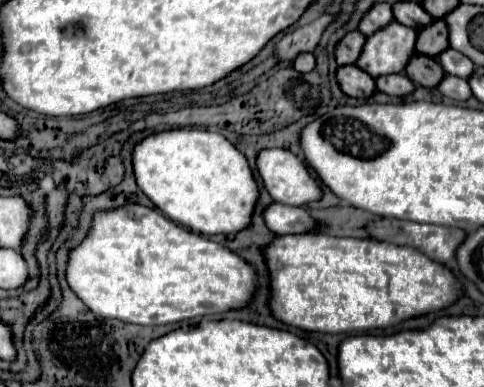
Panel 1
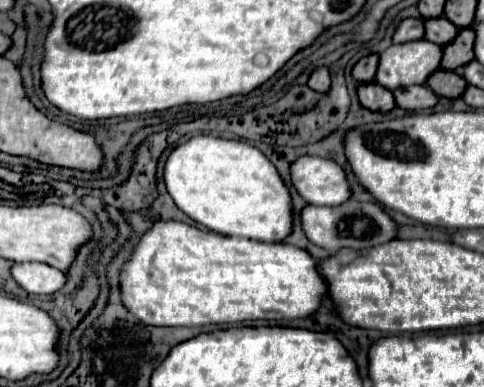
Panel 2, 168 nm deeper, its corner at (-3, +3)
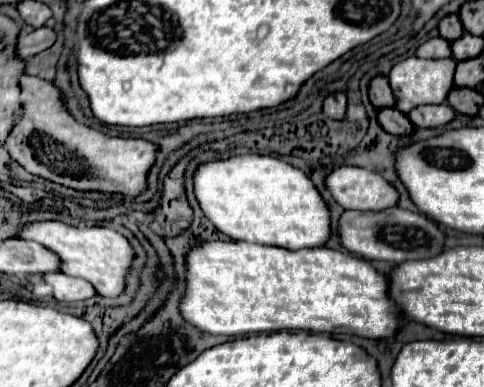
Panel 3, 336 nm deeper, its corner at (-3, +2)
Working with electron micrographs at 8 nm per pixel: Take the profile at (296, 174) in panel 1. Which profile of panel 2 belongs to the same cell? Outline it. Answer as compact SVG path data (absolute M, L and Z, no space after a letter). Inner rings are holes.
M323 157L297 159L291 165L291 183L311 205L341 205L353 195L345 169Z

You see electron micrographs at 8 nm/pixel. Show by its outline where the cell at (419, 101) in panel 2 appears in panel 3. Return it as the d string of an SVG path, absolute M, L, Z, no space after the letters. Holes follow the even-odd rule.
M423 104L419 108L413 108L407 116L415 126L435 128L435 126L443 126L449 120L453 120L455 112L449 104Z

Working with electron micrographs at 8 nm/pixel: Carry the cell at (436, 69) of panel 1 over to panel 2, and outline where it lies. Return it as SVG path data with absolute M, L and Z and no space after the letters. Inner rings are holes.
M435 71L435 75L431 75L431 79L427 81L427 85L439 95L439 97L449 97L449 99L457 99L465 93L467 89L467 81L453 73L453 71Z

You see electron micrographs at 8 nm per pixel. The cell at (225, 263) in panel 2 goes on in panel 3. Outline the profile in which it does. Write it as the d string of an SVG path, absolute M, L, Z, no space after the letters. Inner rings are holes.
M241 240L197 242L187 250L185 290L179 298L179 314L185 322L203 332L233 338L273 330L341 332L365 338L385 338L395 334L401 322L399 310L387 300L385 274L371 268L365 260L329 248L287 250Z

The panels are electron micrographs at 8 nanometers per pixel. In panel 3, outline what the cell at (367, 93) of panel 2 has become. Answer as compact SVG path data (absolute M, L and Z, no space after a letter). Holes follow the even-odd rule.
M381 108L379 114L377 114L377 120L379 124L383 126L383 130L387 130L389 134L409 134L413 130L413 124L409 122L409 118L399 112L397 108Z

